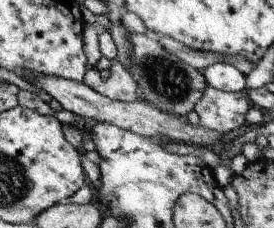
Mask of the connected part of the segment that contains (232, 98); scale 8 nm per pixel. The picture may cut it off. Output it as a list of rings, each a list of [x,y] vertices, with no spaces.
[[[208,85],[195,104],[195,111],[204,128],[224,135],[244,124],[244,116],[251,107],[252,102],[245,91],[231,93]]]

